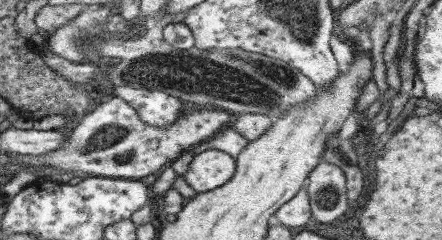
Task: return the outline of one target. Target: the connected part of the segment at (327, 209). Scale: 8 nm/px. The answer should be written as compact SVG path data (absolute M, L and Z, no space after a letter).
M320 161L310 172L307 192L311 214L317 222L332 223L343 214L348 200L347 178L342 168Z

